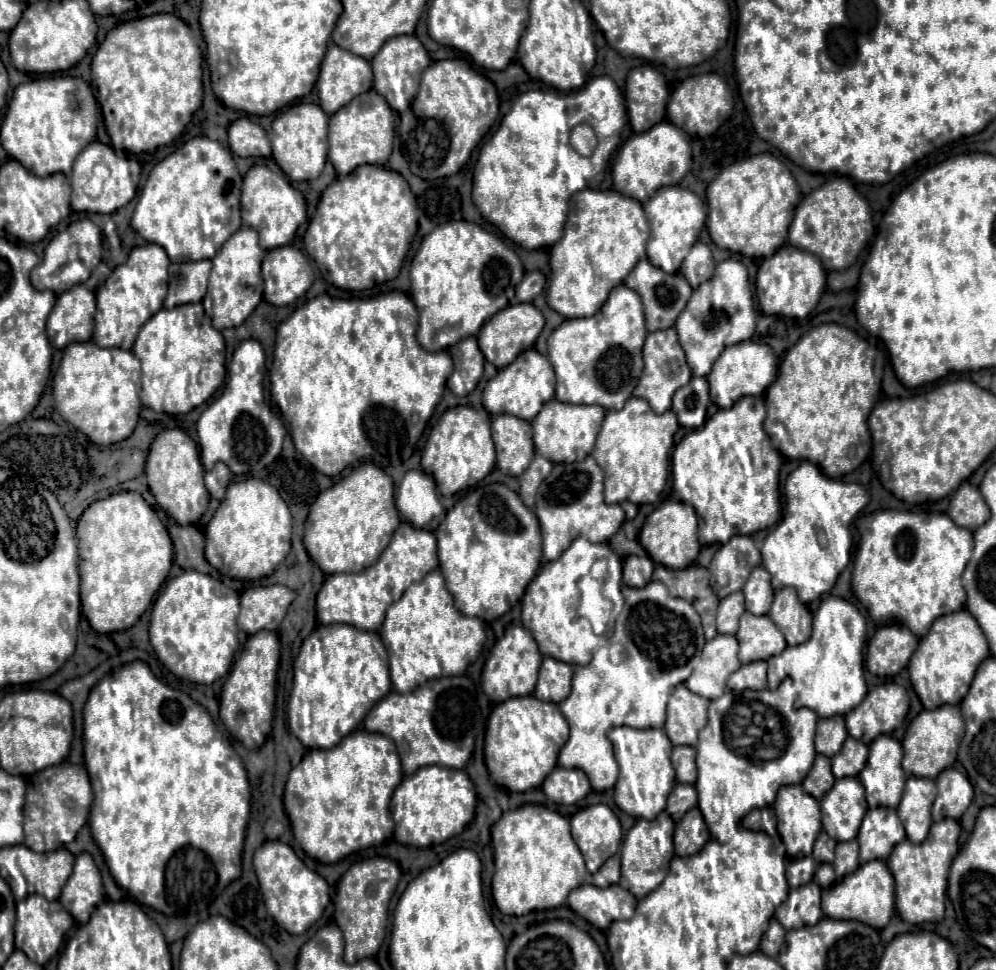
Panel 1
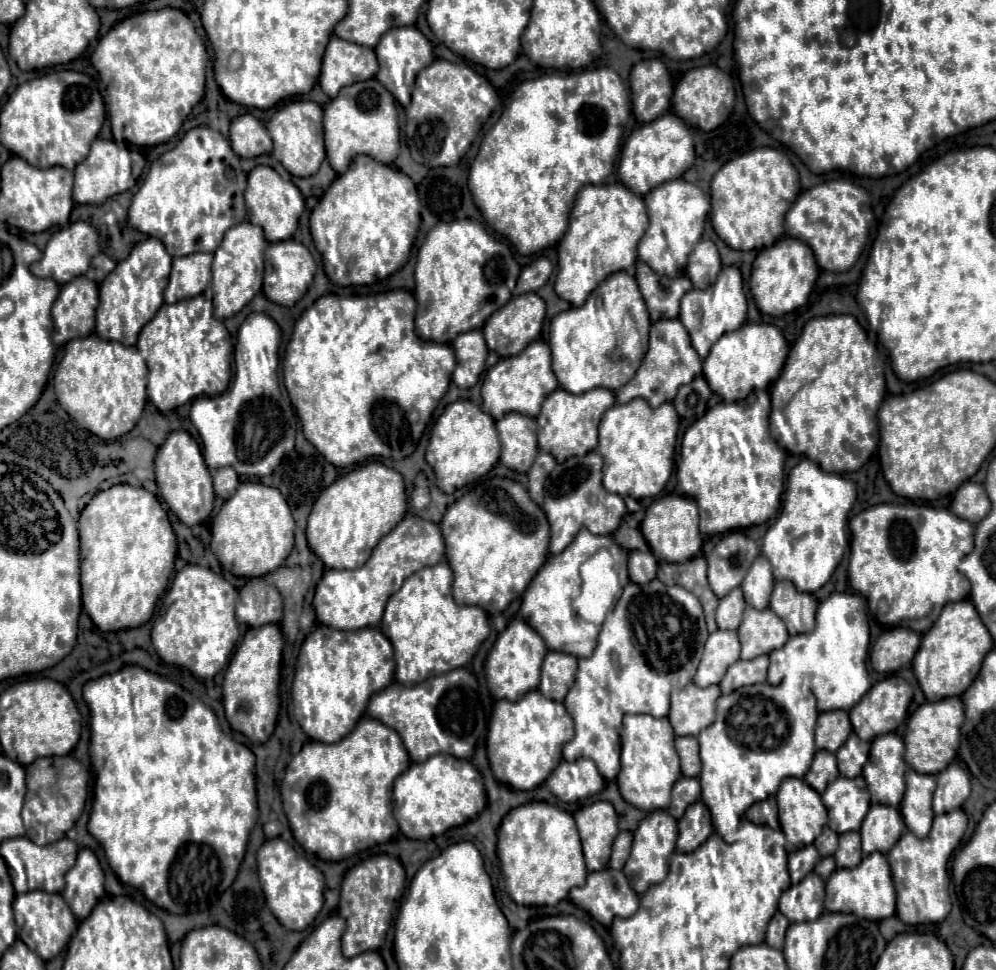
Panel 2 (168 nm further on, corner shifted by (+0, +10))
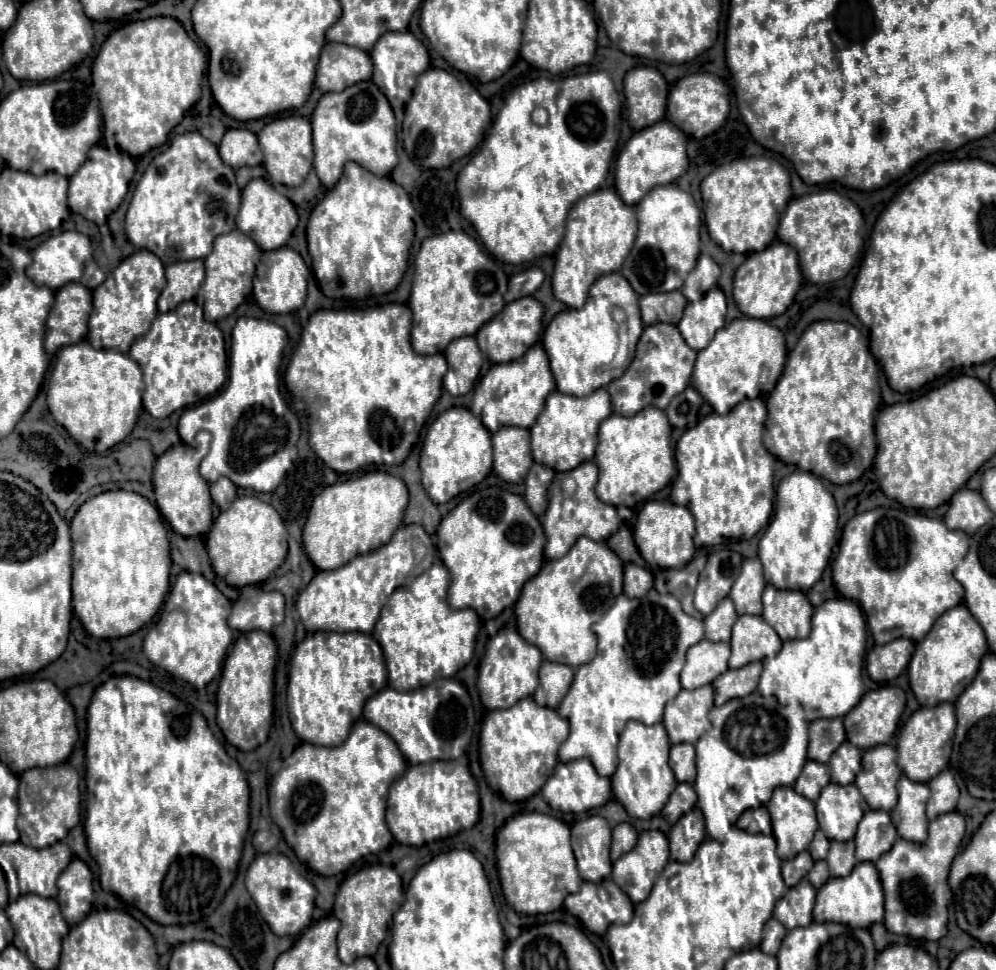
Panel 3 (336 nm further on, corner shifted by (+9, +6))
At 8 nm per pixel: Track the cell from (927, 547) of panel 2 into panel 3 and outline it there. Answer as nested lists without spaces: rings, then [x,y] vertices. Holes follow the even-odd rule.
[[[874,508],[850,518],[839,539],[838,556],[832,564],[832,580],[836,590],[862,606],[868,614],[868,630],[876,644],[888,644],[896,638],[910,638],[920,642],[932,628],[932,622],[944,610],[956,606],[964,598],[964,588],[954,578],[954,570],[962,558],[966,558],[972,536],[960,530],[948,530],[942,520],[922,514],[908,514],[894,508]]]

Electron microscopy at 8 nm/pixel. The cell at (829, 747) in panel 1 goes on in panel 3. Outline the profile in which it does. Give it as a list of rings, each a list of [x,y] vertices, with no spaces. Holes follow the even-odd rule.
[[[842,718],[830,720],[814,720],[810,722],[810,746],[808,758],[814,762],[828,762],[836,746],[846,740],[846,732],[842,726]]]

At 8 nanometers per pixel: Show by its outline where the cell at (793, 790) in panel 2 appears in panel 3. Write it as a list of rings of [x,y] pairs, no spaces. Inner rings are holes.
[[[780,786],[768,802],[768,812],[772,818],[774,838],[778,842],[778,856],[788,860],[804,852],[818,830],[814,804],[796,794],[792,786]]]

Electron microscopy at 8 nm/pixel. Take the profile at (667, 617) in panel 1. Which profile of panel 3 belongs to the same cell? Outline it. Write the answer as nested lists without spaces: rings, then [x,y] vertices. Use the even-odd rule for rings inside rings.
[[[650,590],[644,598],[626,598],[620,594],[612,608],[594,624],[594,632],[598,636],[598,654],[592,662],[582,664],[576,670],[570,692],[558,708],[558,714],[570,722],[570,736],[560,746],[558,758],[560,762],[588,758],[600,776],[612,776],[618,766],[616,744],[624,724],[628,720],[638,720],[644,724],[662,722],[664,706],[682,690],[680,672],[686,662],[686,650],[704,638],[704,624],[702,620],[686,614],[680,602],[670,594]]]

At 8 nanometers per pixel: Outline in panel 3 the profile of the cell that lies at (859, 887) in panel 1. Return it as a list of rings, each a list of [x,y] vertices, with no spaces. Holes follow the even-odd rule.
[[[860,862],[852,874],[844,878],[828,880],[816,894],[814,904],[814,920],[816,922],[840,922],[844,926],[860,926],[868,928],[876,922],[884,920],[884,892],[880,886],[878,870],[872,862]]]

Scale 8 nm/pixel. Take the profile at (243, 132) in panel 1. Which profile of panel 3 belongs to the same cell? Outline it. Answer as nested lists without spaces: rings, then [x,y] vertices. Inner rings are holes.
[[[232,128],[224,134],[218,146],[220,158],[224,164],[232,166],[234,170],[242,166],[258,166],[262,164],[262,154],[258,148],[258,138],[244,128]]]

